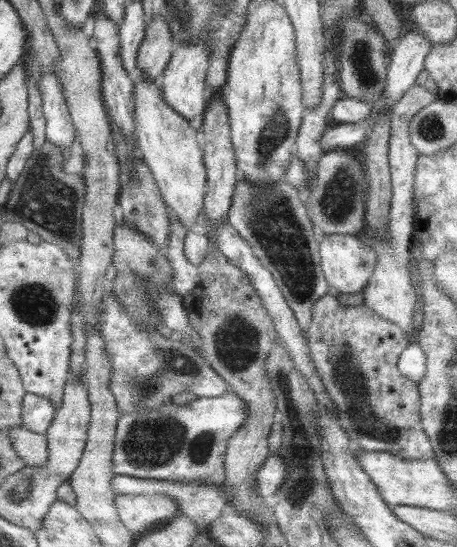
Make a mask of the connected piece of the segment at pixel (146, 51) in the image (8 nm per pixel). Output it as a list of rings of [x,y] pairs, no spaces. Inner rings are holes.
[[[155,16],[147,23],[145,35],[139,46],[135,66],[145,72],[147,78],[157,80],[173,57],[178,42],[163,16]]]

